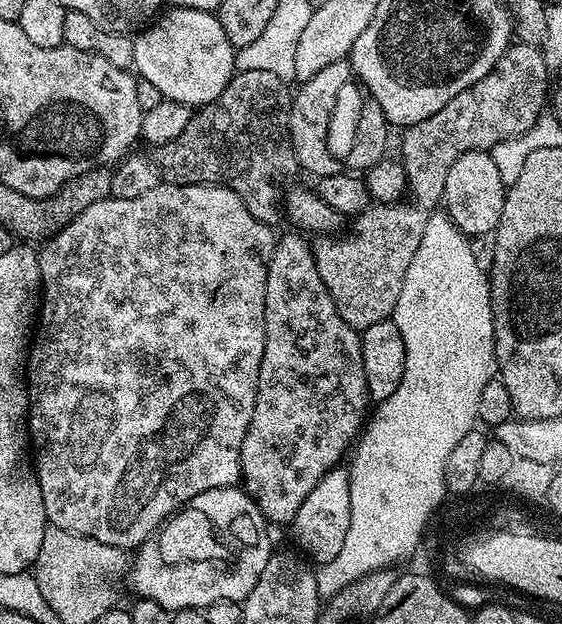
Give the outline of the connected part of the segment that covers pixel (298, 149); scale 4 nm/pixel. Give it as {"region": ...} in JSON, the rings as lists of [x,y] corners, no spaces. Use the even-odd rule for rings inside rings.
{"region":[[[348,58],[339,61],[331,61],[315,77],[304,80],[301,87],[292,92],[293,104],[289,110],[289,132],[291,133],[291,145],[295,149],[297,166],[302,172],[313,175],[317,179],[337,175],[343,169],[340,158],[333,156],[329,148],[329,126],[333,123],[333,114],[337,111],[337,102],[341,99],[341,90],[348,79],[354,78],[353,68]]]}

